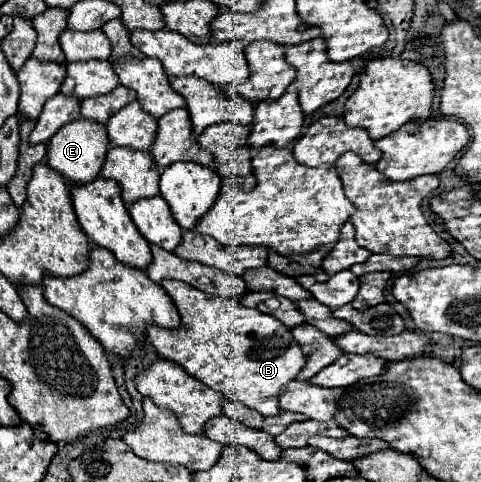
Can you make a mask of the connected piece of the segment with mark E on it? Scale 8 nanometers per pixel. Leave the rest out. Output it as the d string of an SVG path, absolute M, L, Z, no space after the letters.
M75 120L69 122L69 126L63 126L47 144L47 166L51 166L51 170L59 172L63 178L67 178L69 184L73 186L83 186L89 184L97 178L105 154L107 154L107 146L109 146L109 138L105 134L105 124L99 122L91 122L91 120Z

